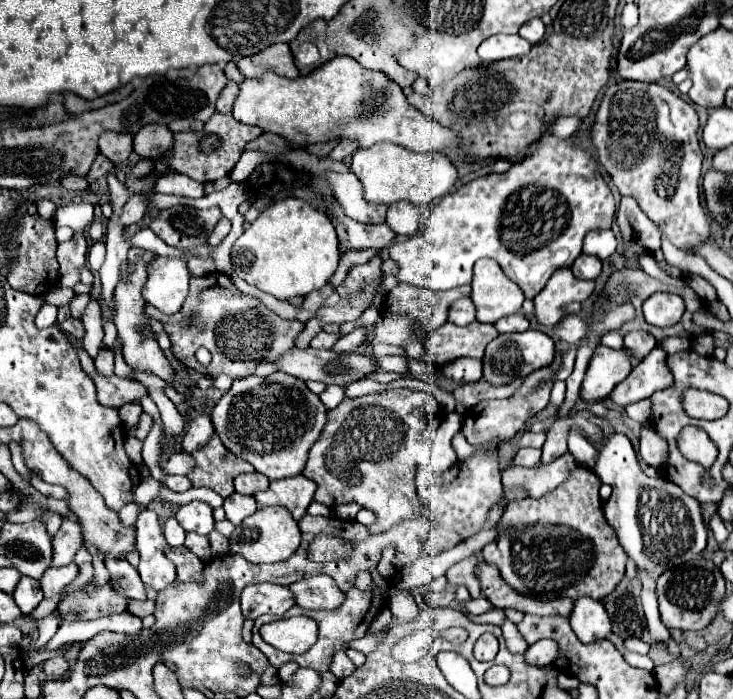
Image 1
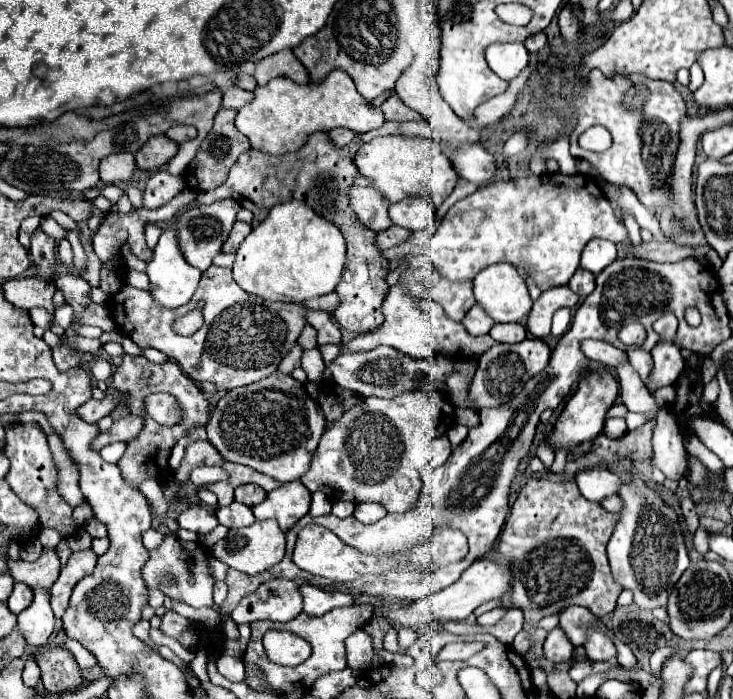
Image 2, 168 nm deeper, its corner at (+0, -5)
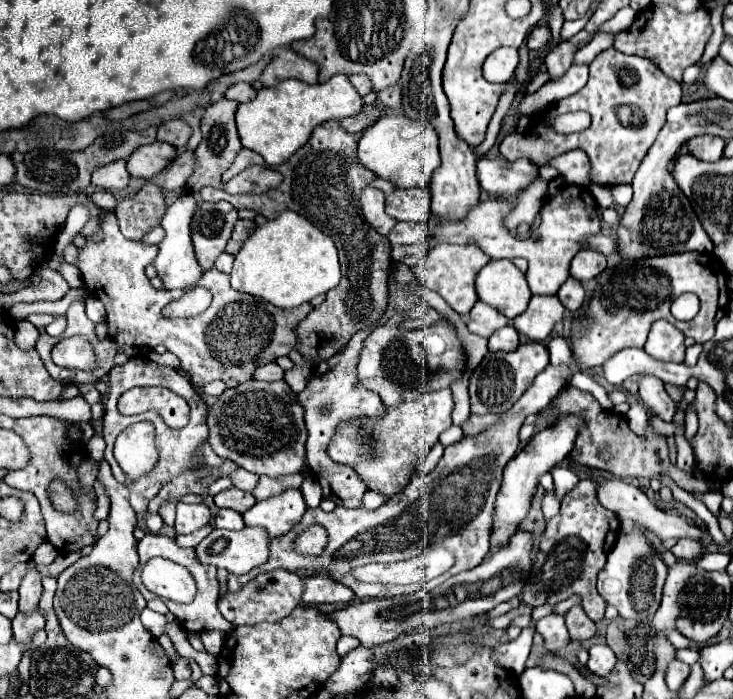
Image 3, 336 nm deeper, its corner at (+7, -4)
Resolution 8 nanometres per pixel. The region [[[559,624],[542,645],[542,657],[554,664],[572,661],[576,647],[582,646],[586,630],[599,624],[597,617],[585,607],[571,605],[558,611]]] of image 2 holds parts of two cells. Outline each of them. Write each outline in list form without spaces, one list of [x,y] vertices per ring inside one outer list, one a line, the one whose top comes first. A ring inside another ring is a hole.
[[[571,605],[558,611],[559,627],[567,635],[573,646],[579,647],[584,643],[586,630],[592,625],[599,624],[597,617],[585,607]]]
[[[559,625],[553,628],[542,645],[542,657],[554,664],[572,661],[576,646],[573,646]]]

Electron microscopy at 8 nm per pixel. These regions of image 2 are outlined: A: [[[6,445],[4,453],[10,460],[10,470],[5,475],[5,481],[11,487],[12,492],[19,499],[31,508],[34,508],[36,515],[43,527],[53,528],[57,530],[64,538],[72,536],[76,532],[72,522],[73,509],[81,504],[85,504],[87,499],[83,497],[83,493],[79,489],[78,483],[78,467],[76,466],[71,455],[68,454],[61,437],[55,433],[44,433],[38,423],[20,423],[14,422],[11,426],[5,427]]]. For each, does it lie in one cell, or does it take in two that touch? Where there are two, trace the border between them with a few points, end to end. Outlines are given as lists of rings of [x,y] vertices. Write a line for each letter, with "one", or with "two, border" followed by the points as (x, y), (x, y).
A: two, border (47, 434), (45, 436), (47, 446), (55, 469), (55, 490), (73, 508)

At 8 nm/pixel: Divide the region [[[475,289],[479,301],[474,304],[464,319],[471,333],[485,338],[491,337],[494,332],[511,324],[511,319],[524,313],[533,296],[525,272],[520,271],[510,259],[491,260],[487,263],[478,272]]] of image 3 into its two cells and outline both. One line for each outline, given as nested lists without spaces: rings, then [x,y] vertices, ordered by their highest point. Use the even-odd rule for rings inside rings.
[[[510,259],[491,260],[475,279],[478,300],[514,319],[528,308],[533,294],[525,272]]]
[[[482,301],[476,302],[464,319],[471,333],[485,338],[491,337],[494,332],[511,324],[511,319],[502,315],[501,311]]]

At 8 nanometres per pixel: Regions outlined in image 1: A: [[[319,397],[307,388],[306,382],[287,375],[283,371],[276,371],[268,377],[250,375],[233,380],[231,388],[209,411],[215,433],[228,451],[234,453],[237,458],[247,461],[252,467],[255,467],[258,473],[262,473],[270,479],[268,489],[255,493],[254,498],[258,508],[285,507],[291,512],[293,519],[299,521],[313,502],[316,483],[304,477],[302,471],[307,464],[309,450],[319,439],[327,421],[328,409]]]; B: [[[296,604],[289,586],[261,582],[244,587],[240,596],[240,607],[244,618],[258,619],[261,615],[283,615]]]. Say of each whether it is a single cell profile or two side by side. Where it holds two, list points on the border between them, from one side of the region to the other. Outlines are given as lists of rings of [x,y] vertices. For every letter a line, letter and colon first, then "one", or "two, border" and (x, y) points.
A: two, border (301, 474), (285, 477), (270, 480)
B: one

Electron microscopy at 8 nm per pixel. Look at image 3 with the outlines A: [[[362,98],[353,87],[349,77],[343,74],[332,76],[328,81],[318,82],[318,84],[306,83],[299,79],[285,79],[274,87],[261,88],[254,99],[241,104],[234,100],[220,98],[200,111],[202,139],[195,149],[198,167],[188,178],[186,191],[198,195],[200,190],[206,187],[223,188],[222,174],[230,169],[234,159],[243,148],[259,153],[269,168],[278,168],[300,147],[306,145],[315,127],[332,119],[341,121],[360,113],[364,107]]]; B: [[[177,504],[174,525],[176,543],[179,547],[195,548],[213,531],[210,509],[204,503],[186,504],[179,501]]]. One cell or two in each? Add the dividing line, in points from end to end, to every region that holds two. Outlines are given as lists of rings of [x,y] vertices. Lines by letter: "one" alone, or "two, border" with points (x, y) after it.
A: two, border (239, 104), (235, 110), (234, 121), (239, 142), (243, 147)
B: two, border (209, 524), (193, 532), (177, 535)

